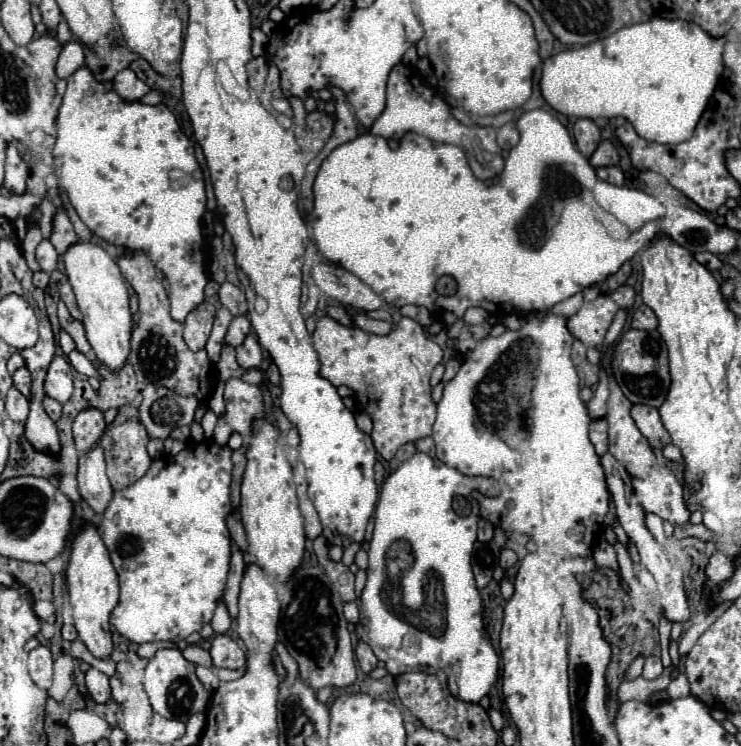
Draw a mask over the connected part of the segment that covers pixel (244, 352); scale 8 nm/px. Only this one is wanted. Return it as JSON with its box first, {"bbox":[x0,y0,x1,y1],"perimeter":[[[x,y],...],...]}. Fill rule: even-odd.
{"bbox":[237,334,261,370],"perimeter":[[[249,334],[245,338],[245,342],[241,346],[237,346],[237,364],[241,364],[241,368],[249,370],[249,368],[257,368],[261,364],[261,346],[257,342],[257,338],[253,334]]]}

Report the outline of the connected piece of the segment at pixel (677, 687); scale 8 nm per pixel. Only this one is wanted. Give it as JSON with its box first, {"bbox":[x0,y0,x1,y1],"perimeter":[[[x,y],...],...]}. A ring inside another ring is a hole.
{"bbox":[667,674,689,700],"perimeter":[[[679,674],[675,680],[671,680],[669,688],[667,688],[667,696],[671,700],[677,700],[681,696],[689,696],[689,682],[687,682],[687,676],[685,674]]]}

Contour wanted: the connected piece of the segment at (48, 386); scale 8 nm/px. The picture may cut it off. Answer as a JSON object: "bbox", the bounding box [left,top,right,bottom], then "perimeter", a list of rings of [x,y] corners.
{"bbox":[45,356,73,404],"perimeter":[[[61,356],[53,358],[53,362],[47,370],[47,378],[45,378],[45,392],[47,392],[47,396],[55,398],[61,404],[65,404],[71,398],[71,394],[73,394],[73,368],[65,358],[61,358]]]}

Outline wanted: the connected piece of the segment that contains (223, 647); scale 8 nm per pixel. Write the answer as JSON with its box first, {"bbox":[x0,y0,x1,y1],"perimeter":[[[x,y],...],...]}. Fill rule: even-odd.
{"bbox":[211,636,247,668],"perimeter":[[[213,636],[211,640],[211,658],[215,668],[245,668],[247,664],[247,652],[229,636]]]}

